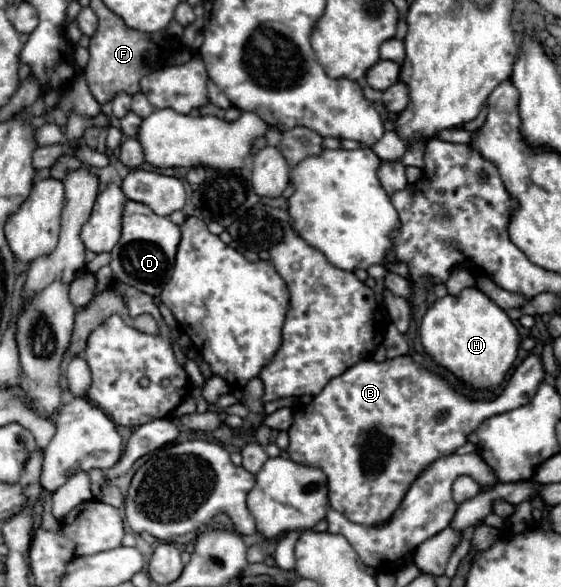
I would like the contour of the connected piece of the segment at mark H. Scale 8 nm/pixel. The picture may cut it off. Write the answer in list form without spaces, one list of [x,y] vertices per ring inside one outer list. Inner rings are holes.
[[[476,286],[464,288],[458,296],[446,294],[444,298],[438,298],[422,316],[420,338],[424,350],[436,364],[448,368],[472,388],[500,384],[512,368],[520,346],[520,334],[506,310],[496,306],[492,298]]]

